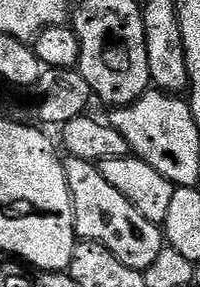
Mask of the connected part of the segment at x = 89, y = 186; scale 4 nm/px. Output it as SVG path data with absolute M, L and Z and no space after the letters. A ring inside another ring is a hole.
M65 157L63 159L66 188L70 188L70 200L74 208L74 228L77 239L94 244L114 252L126 268L145 270L158 257L158 252L166 249L166 239L161 227L150 224L146 216L141 216L134 204L122 196L102 177L99 165L86 160Z

